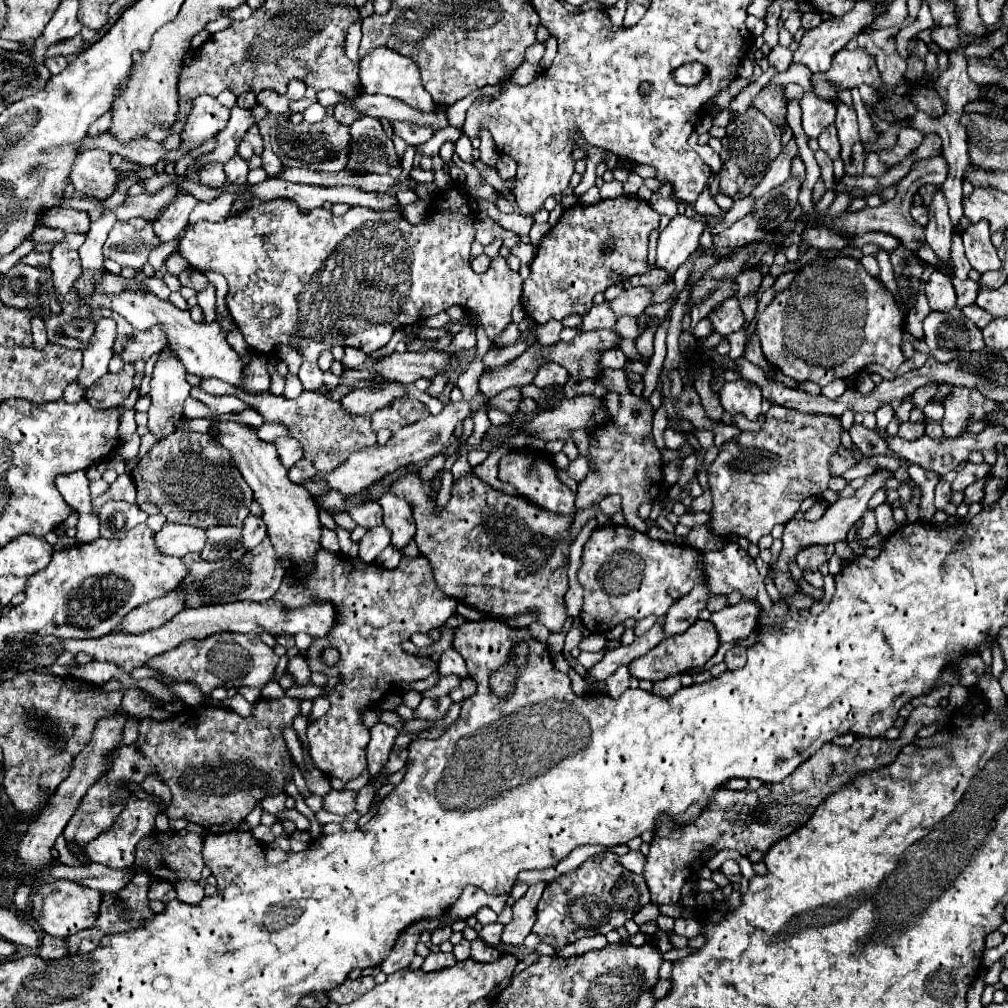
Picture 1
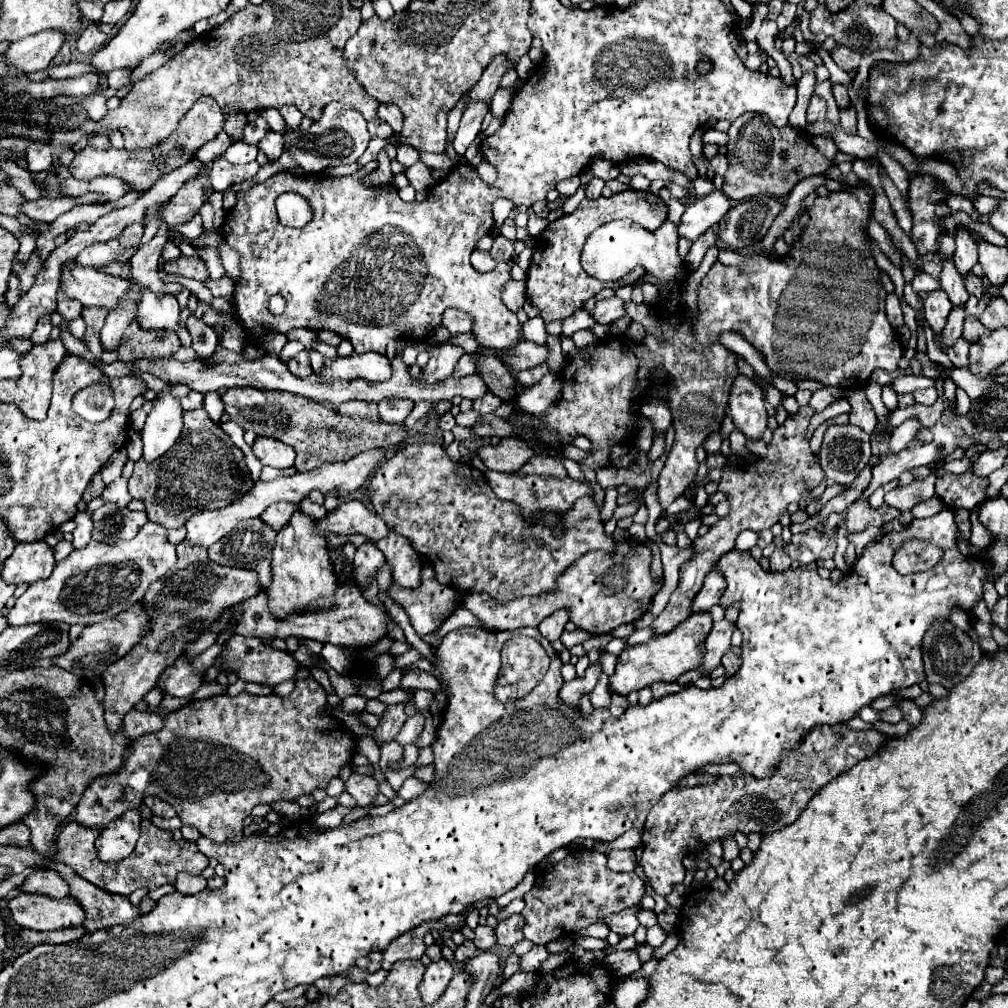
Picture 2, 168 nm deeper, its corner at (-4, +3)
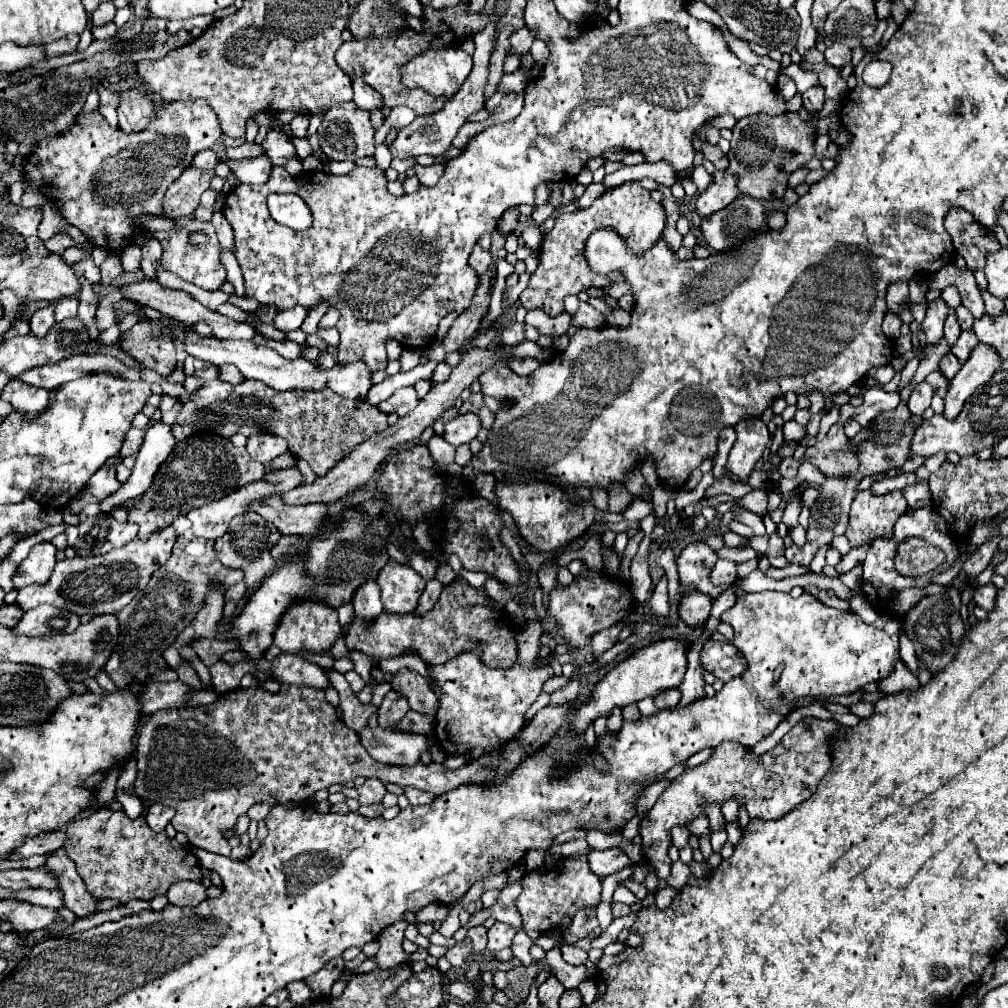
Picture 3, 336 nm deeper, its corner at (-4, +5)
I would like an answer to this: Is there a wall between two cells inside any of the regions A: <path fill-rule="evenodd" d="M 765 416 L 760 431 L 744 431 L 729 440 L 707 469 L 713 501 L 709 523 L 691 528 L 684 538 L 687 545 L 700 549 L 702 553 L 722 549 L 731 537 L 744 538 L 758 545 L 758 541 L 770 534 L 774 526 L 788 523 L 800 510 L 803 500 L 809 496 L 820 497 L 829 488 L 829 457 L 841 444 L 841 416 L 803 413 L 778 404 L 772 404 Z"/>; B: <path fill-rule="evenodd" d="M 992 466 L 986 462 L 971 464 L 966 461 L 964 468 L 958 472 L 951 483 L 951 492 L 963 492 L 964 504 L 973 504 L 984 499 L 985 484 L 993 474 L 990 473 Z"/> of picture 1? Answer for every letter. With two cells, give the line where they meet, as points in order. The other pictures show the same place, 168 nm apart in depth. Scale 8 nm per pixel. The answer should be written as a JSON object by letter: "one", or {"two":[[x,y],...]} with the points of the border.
{"A":{"two":[[709,523],[708,529],[711,533],[726,541]]},"B":{"two":[[989,473],[972,482],[963,491]]}}

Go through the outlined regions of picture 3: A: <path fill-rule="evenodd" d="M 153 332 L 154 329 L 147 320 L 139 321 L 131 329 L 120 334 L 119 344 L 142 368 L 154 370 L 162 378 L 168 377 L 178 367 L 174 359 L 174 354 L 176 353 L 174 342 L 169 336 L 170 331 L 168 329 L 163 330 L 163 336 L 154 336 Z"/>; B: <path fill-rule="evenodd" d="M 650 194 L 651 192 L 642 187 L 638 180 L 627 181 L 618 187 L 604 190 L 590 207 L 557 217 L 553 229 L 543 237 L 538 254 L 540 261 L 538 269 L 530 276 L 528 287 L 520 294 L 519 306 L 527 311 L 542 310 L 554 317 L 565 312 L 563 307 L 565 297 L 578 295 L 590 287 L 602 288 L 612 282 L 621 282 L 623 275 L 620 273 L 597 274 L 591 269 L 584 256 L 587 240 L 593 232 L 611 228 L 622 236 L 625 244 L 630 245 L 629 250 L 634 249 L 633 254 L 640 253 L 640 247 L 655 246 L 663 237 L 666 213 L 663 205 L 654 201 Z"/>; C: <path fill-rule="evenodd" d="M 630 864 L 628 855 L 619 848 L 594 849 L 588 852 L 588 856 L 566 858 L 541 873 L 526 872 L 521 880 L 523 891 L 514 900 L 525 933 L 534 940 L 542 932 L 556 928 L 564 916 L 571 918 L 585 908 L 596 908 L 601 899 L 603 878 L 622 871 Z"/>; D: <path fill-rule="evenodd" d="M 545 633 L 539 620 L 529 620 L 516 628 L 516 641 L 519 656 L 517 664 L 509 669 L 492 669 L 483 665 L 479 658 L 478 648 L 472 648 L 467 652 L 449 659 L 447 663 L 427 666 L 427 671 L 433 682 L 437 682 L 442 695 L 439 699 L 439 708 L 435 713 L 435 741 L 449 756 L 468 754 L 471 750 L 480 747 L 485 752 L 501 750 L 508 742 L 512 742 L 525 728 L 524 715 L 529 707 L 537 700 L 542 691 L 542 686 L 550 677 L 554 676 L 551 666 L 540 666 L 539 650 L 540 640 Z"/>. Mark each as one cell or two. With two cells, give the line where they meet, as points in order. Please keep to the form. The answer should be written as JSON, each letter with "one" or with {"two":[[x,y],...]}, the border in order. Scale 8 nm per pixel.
{"A":"one","B":"one","C":{"two":[[587,856],[587,867],[602,878]]},"D":"one"}

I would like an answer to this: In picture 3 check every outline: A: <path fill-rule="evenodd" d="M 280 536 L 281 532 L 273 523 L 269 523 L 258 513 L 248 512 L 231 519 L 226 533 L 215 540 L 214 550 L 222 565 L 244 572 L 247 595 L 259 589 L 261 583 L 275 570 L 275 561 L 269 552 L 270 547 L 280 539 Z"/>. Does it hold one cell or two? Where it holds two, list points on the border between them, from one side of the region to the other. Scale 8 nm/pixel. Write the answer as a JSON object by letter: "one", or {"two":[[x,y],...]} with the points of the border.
{"A":"one"}

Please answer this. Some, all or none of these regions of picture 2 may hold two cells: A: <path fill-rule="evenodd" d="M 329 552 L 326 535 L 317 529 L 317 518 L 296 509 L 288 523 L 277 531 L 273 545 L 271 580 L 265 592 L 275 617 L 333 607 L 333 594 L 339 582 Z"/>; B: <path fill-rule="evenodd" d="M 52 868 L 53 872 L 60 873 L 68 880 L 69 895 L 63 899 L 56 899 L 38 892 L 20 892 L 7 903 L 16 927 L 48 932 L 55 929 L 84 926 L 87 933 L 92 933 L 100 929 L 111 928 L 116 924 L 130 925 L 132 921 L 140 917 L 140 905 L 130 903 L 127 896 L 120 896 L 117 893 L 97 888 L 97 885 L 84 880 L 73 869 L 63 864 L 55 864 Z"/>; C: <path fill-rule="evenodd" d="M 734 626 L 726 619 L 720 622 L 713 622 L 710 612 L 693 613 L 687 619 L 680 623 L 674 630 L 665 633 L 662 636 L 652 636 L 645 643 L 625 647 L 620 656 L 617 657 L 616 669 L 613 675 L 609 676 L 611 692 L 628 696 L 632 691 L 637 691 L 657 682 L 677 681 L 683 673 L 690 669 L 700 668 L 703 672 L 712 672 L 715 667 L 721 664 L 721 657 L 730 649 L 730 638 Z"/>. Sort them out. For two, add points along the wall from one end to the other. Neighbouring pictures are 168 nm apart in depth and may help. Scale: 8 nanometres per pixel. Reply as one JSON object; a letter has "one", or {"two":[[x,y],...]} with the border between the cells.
{"A":"one","B":{"two":[[69,893],[83,909],[83,925]]},"C":{"two":[[713,622],[705,637],[704,654],[698,665],[699,667]]}}

